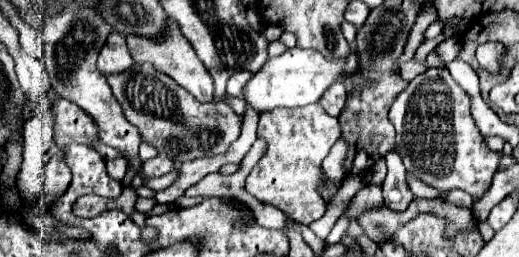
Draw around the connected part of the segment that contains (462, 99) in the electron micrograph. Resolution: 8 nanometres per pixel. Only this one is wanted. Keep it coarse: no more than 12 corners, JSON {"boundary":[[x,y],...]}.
{"boundary":[[445,66],[395,98],[409,174],[485,194],[501,152]]}

